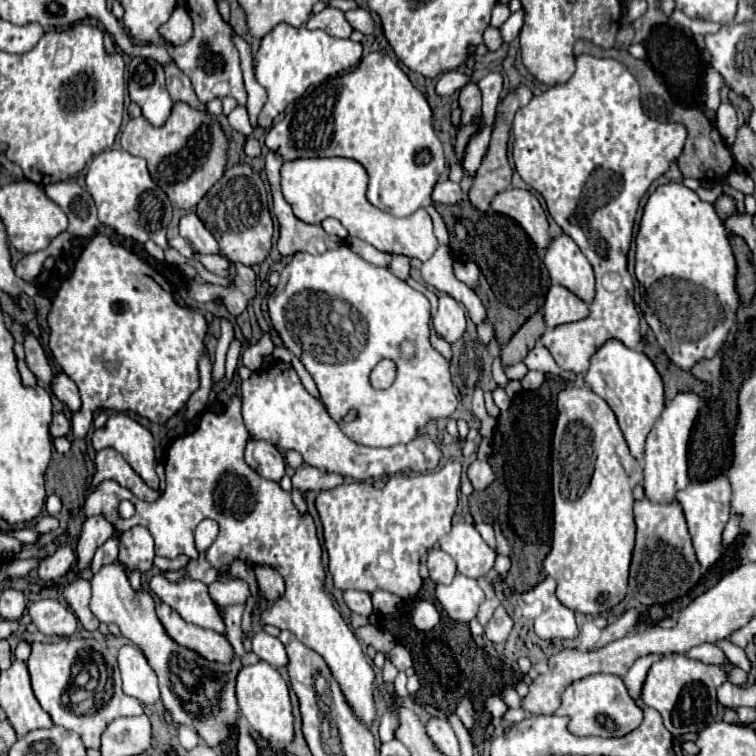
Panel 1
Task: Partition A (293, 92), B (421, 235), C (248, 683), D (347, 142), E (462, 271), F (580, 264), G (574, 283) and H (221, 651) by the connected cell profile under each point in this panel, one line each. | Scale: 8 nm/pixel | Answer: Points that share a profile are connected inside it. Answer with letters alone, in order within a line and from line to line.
A
B
C
D
E
F G
H

